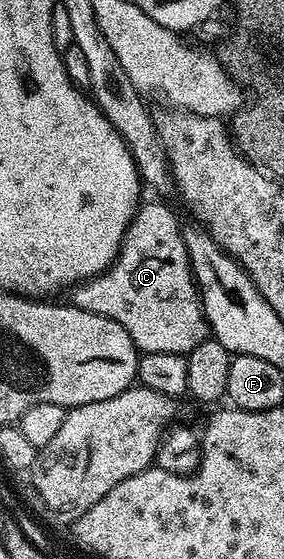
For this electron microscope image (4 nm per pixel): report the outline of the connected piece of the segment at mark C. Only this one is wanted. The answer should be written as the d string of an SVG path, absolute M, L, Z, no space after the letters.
M142 204L138 208L137 214L134 215L133 221L129 224L129 231L125 234L125 242L121 245L121 252L116 261L109 266L108 270L101 274L100 277L94 277L91 281L93 289L89 287L77 287L72 290L71 301L79 309L85 309L89 313L98 313L104 317L109 317L115 323L119 323L131 335L131 339L137 345L141 353L154 353L155 351L171 351L172 353L183 353L188 355L199 343L203 343L209 336L209 323L205 319L205 313L201 310L201 295L197 292L197 282L193 279L193 271L189 267L189 252L185 246L183 236L183 225L177 222L177 217L165 205L148 205Z

